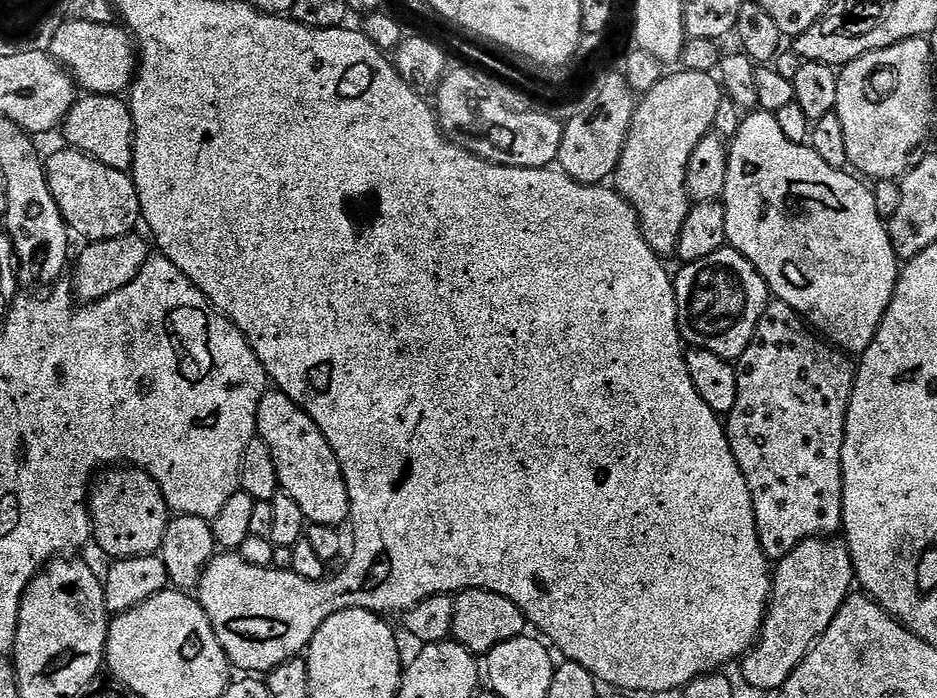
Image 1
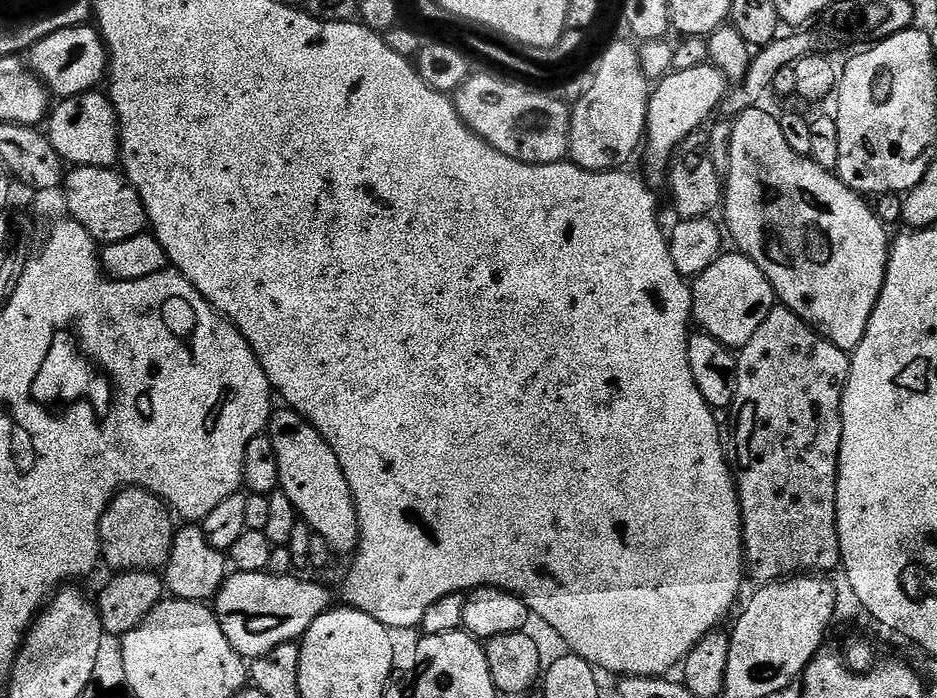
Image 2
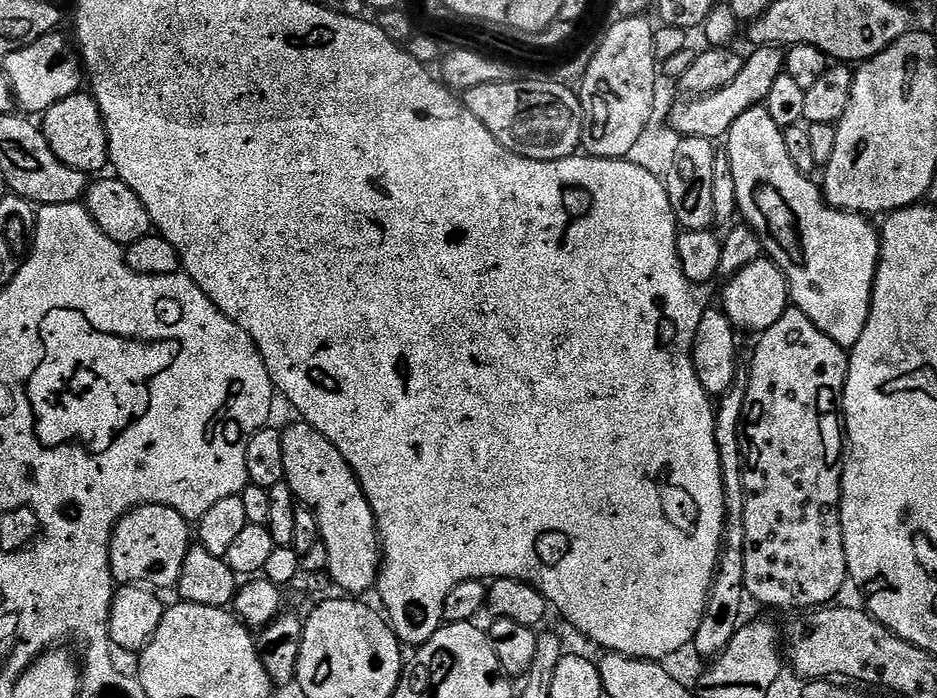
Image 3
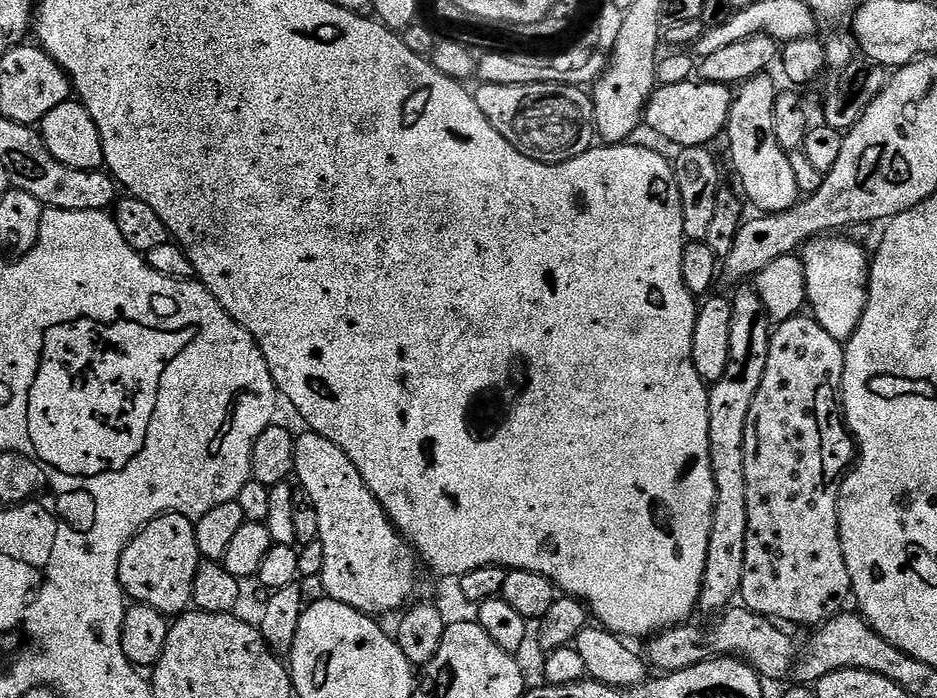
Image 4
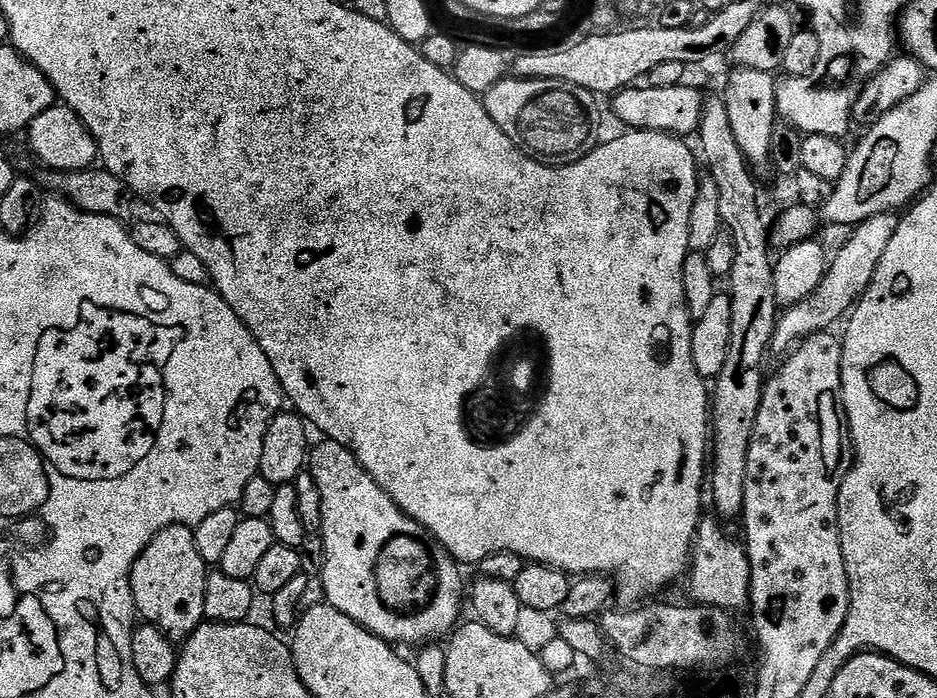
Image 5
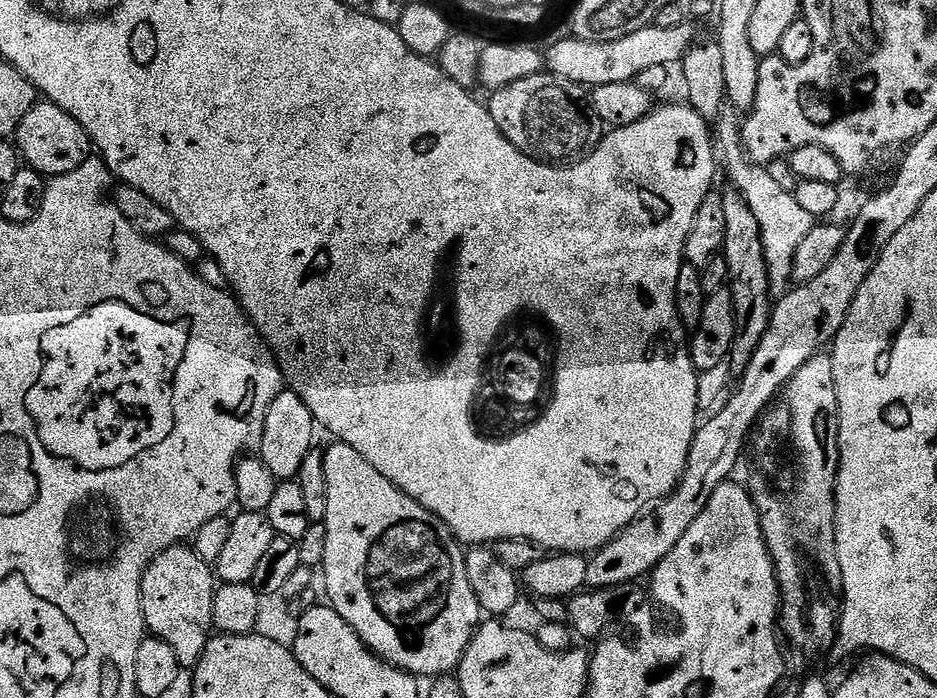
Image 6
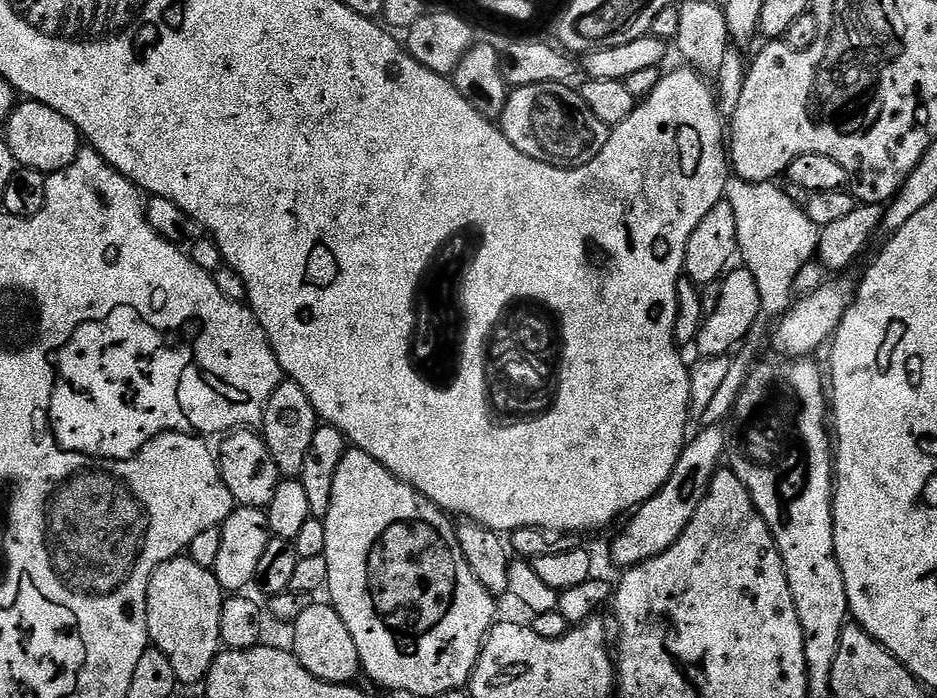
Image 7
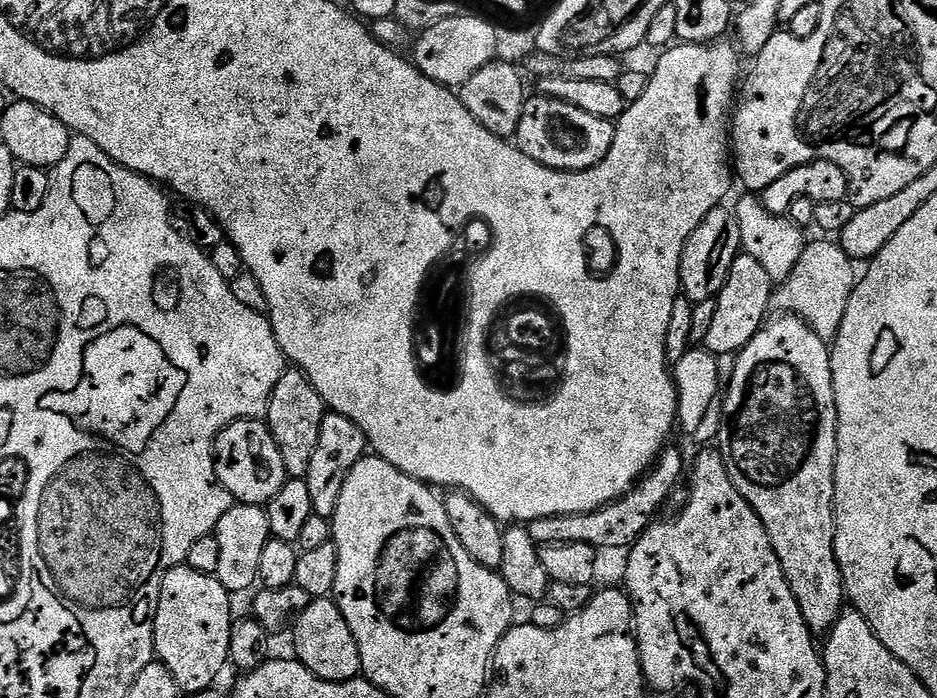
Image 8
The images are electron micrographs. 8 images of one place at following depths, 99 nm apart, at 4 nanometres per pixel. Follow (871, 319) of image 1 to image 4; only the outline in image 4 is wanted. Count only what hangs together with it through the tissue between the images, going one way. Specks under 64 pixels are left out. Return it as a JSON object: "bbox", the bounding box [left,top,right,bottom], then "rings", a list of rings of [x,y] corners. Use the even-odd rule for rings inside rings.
{"bbox":[726,74,869,342],"rings":[[[768,74],[752,76],[739,85],[740,93],[735,93],[726,129],[732,168],[740,179],[739,191],[760,214],[784,212],[798,202],[794,170],[788,161],[788,153],[778,146],[778,138],[774,138],[774,102],[778,85],[770,77]],[[817,238],[809,240],[802,249],[806,274],[807,303],[812,319],[819,322],[830,338],[846,342],[858,330],[868,301],[869,253],[864,253],[852,240]]]}

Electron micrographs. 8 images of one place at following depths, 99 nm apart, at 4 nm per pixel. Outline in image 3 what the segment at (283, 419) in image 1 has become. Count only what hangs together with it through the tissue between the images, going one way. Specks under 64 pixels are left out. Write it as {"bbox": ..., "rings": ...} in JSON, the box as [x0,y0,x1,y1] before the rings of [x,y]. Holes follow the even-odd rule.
{"bbox":[281,422,382,594],"rings":[[[295,422],[287,429],[281,431],[282,459],[286,465],[284,471],[285,481],[290,490],[296,495],[297,501],[303,507],[309,508],[318,522],[320,539],[326,546],[328,559],[328,575],[337,589],[341,588],[344,594],[360,594],[356,592],[372,592],[375,587],[375,578],[379,575],[379,564],[382,559],[380,547],[380,534],[376,531],[376,519],[370,510],[370,502],[358,482],[358,478],[350,470],[346,458],[338,454],[338,450],[318,430],[309,424]]]}

